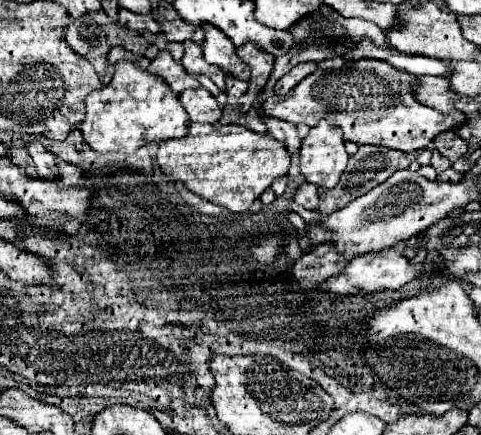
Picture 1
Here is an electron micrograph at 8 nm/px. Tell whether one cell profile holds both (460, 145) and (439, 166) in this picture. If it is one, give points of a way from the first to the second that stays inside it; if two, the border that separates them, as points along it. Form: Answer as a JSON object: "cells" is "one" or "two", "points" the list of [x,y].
{"cells":"two","points":[[431,148],[438,150],[438,152],[440,152],[442,156],[445,156],[448,160],[451,160],[453,163]]}

